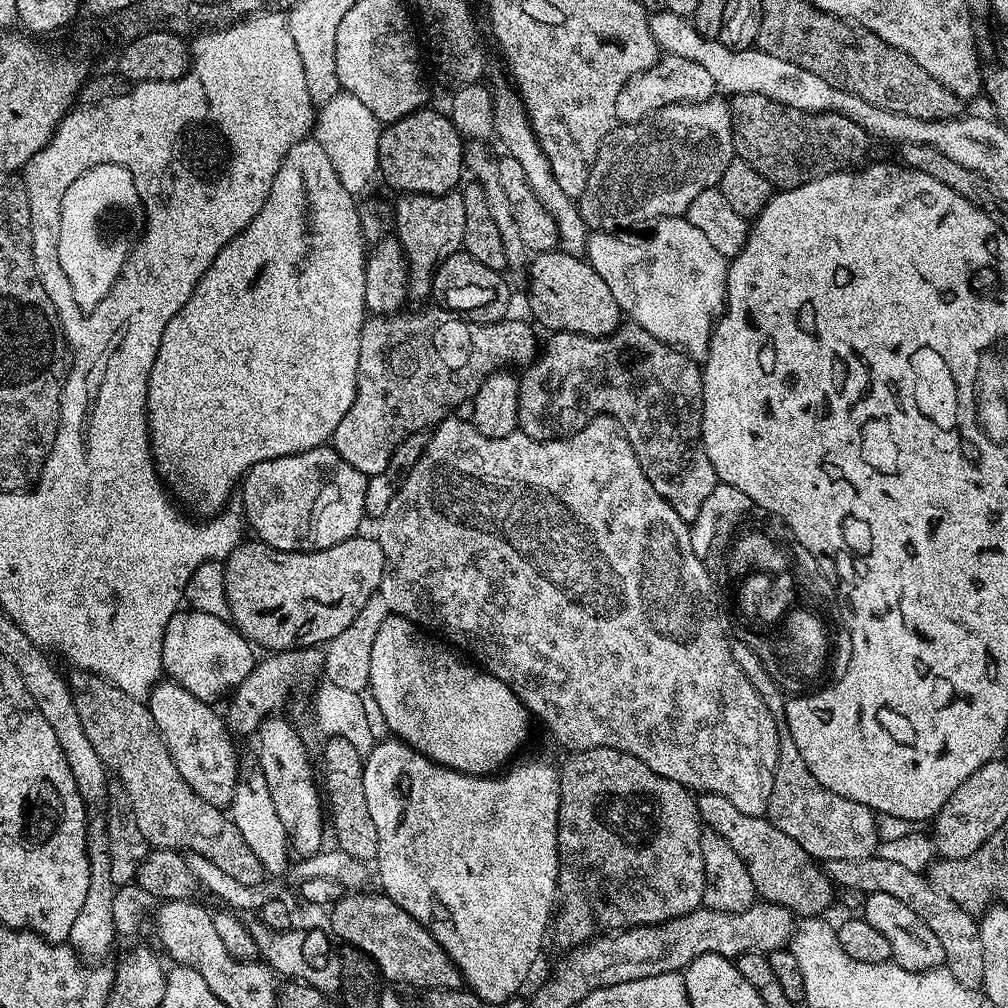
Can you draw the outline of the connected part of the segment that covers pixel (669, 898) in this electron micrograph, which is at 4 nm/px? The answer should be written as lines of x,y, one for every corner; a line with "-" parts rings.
591,748
590,750
573,752
567,758
569,760
566,761
564,765
561,763
558,768
560,773
560,805
558,806
558,882
556,883
558,907
555,909
554,919
550,924
550,936
551,939
556,939
557,946
564,948
563,950
571,950
580,947
582,944
587,944
589,939
595,937
601,930
623,930
625,928
646,926
647,924
665,924
667,920
673,920
682,914
690,914
695,908
701,907
704,902
704,867
702,866
702,846
700,845
702,825
700,823
700,815
696,809
696,796
678,782
670,782
670,778
662,778
662,774
654,774
654,770
650,770
650,766
646,766
646,762
638,762
638,758
634,758
622,750

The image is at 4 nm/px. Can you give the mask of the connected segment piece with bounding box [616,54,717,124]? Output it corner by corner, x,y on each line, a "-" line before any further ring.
661,55
652,68
631,76
622,86
616,103
616,119
620,124
637,124
646,120
653,112
671,104
697,104
699,100
708,100
717,91
714,78
698,62
690,62
690,58

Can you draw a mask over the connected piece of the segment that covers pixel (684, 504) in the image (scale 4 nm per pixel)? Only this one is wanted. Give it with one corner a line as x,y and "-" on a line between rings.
631,322
621,323
620,327
608,336
583,336
582,334
574,334
573,332
553,332
547,338
549,339
548,345
545,348
543,345
542,351
537,355
536,359
523,369
524,376
521,375
519,377
519,431
523,435
535,440
563,440
564,437
573,436
578,430
585,428
595,416
613,416
620,423
621,428
624,429
624,435
628,437
630,446
634,450
634,454
638,458
638,462
642,466
646,478
650,478
654,490
658,490
658,494
662,498
666,498
670,502
670,506
674,506
674,510
678,510
678,514
683,520
689,522
696,520
698,518
698,510
702,510
702,502
706,502
706,498
710,498
710,494
718,483
714,466
710,466
710,458
706,458
704,437
700,435
700,431
702,430
702,414
704,413
704,373
701,365
685,352
662,343
658,338
654,338
654,334
642,330
642,326

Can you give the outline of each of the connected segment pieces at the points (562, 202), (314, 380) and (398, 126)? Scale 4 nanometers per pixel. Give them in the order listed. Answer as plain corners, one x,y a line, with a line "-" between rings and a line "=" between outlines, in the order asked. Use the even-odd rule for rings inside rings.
500,84
494,88
494,99
492,102
494,110
494,129
495,139
504,143
504,152
513,158
526,170
526,178
530,182
530,190
534,198
554,218
558,226
558,245
559,251
570,254
571,256
584,256
588,251
588,238
590,230
584,225
584,219
580,213
577,201
568,196
562,186
558,186
558,180
554,178
550,162
542,150
542,146
536,140
536,135
532,129
532,124
528,120
528,112
524,109
524,101
520,99
520,93
515,87
=
302,138
297,144
290,146
290,154
286,154
282,166
278,166
278,174
274,174
273,180
274,186
268,187
268,197
262,210
255,212
252,219
229,239
228,245
213,255
206,274
202,274
186,306
182,306
182,310
178,310
178,314
170,318
162,334
158,354
154,358
154,366
150,370
148,438
152,441
152,458
156,461
156,471
162,477
163,483
170,488
172,484
171,491
175,499
181,505
189,504
193,513
215,514
221,511
227,505
224,503
232,496
232,487
235,484
237,487
248,470
258,462
327,445
334,430
338,430
338,422
346,418
346,410
350,410
356,397
358,354
366,319
364,299
368,261
366,241
358,218
357,201
353,193
348,192
342,182
338,182
338,174
334,174
334,166
330,166
326,150
322,150
322,146
314,138
=
431,106
406,114
381,131
378,142
379,175
396,194
417,192
427,196
443,196
453,191
465,171
462,137
452,125
451,115
435,112

